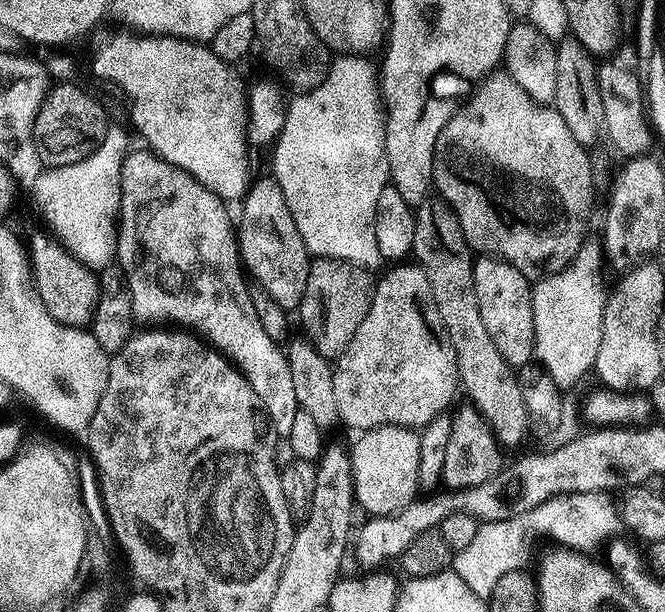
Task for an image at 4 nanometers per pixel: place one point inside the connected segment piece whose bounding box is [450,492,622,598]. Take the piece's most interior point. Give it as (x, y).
(580, 520)

